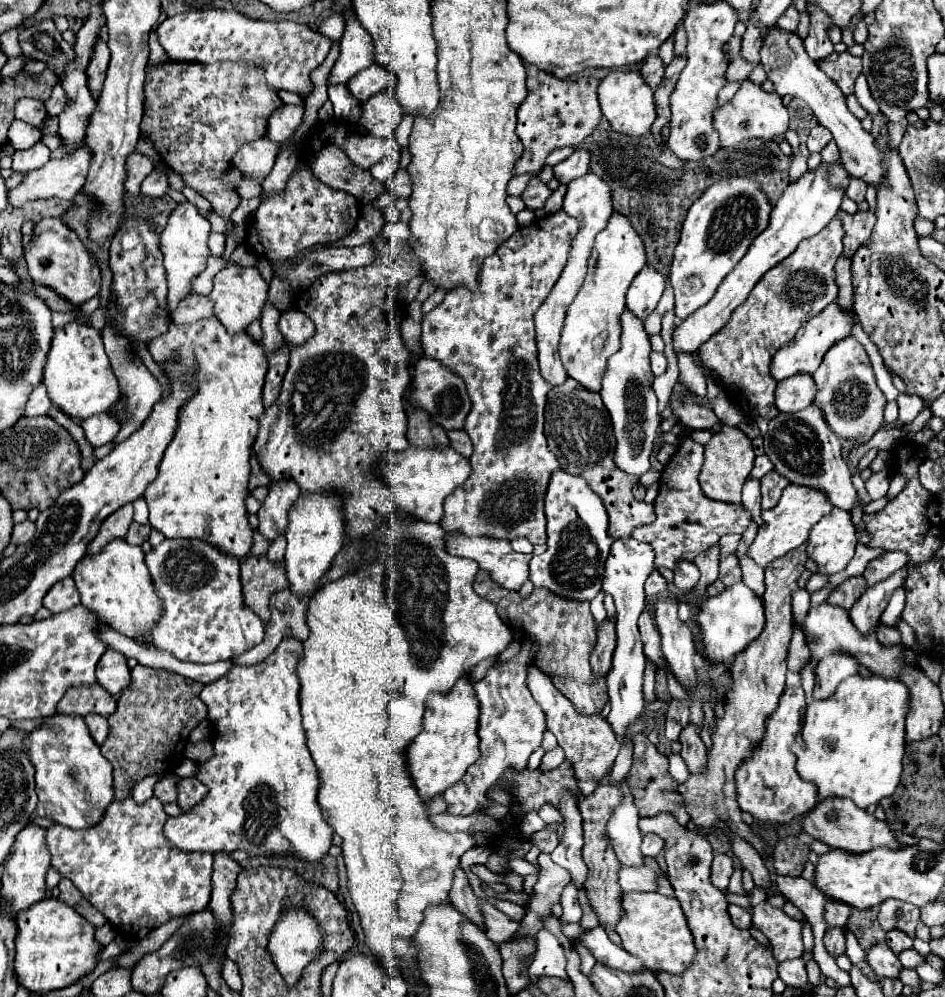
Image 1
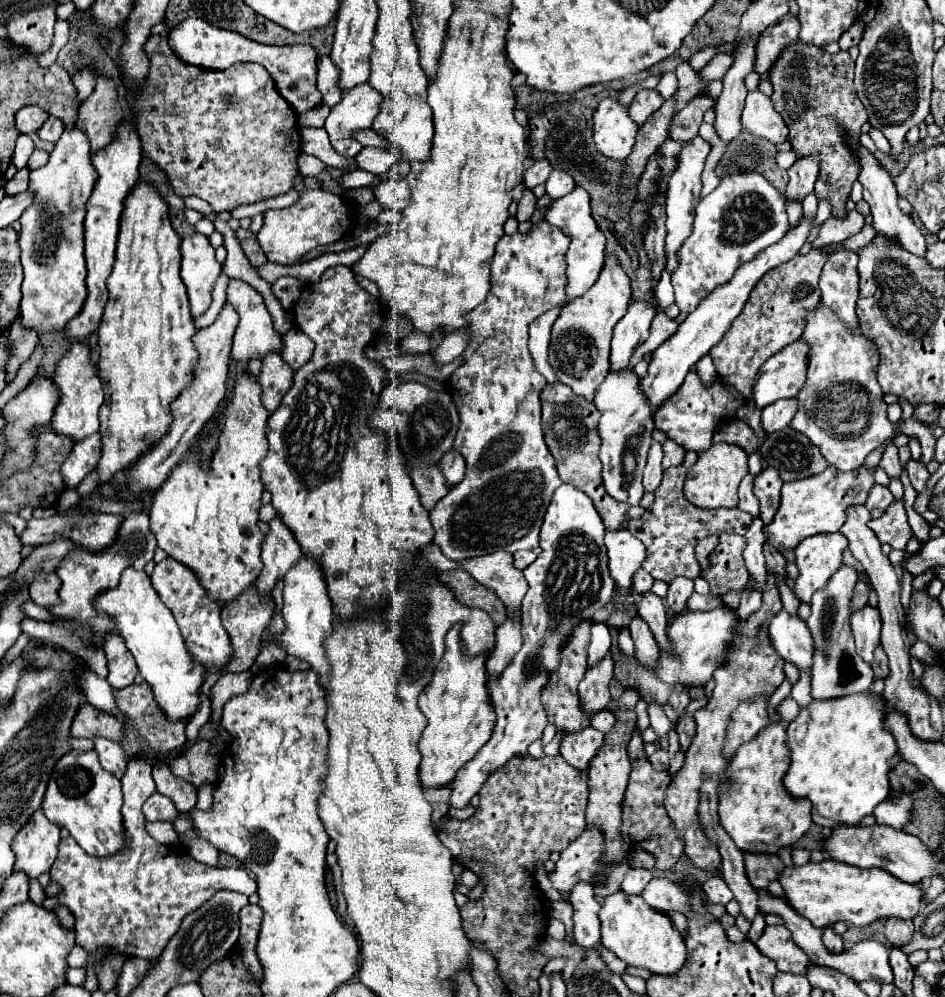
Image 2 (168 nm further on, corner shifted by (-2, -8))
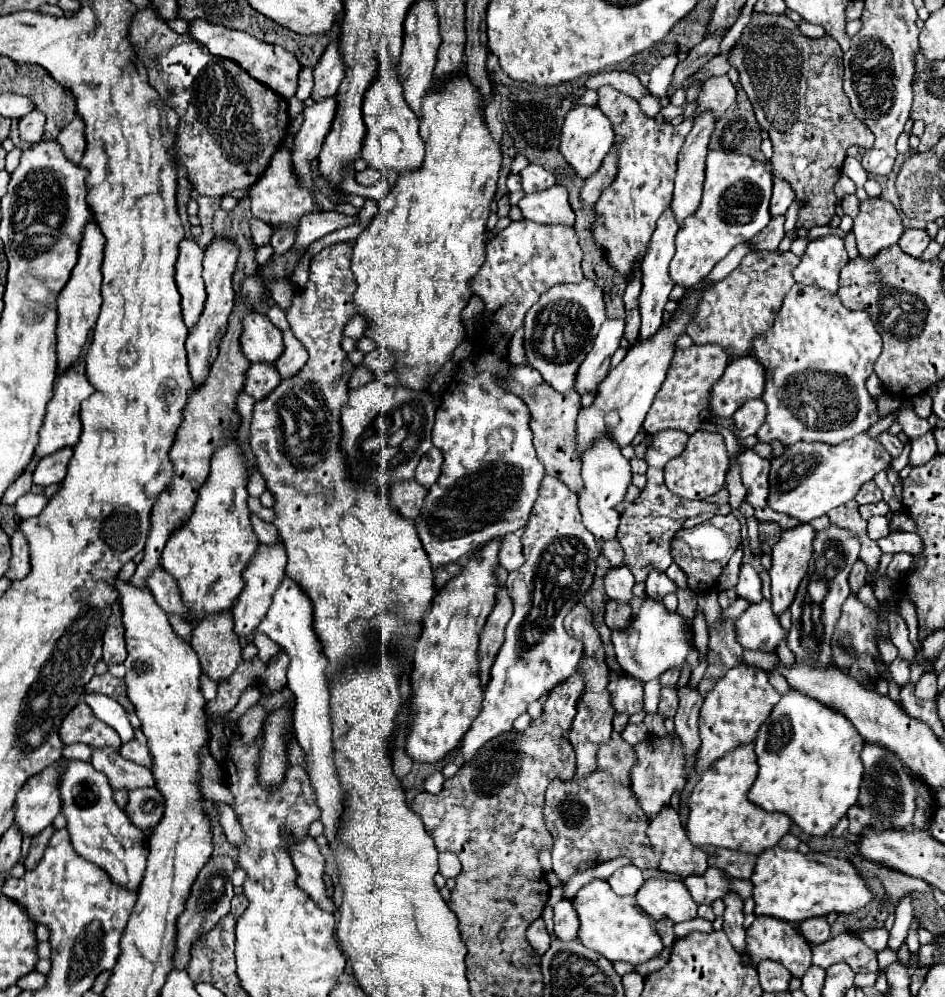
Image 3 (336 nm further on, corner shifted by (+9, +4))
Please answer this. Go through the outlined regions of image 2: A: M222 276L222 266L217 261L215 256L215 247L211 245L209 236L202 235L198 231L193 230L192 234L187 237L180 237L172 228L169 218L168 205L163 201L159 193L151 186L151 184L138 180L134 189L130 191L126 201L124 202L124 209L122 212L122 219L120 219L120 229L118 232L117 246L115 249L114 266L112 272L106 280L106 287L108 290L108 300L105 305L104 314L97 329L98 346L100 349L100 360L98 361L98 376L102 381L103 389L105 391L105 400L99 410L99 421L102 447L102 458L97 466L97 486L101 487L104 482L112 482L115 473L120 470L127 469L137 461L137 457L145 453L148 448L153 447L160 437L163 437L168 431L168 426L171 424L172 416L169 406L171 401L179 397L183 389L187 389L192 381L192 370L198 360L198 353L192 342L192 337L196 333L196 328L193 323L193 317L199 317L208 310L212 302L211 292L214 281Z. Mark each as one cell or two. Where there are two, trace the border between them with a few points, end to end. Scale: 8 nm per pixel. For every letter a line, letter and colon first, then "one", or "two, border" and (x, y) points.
A: two, border (181, 237), (179, 242), (180, 277), (185, 286), (190, 313), (193, 316)

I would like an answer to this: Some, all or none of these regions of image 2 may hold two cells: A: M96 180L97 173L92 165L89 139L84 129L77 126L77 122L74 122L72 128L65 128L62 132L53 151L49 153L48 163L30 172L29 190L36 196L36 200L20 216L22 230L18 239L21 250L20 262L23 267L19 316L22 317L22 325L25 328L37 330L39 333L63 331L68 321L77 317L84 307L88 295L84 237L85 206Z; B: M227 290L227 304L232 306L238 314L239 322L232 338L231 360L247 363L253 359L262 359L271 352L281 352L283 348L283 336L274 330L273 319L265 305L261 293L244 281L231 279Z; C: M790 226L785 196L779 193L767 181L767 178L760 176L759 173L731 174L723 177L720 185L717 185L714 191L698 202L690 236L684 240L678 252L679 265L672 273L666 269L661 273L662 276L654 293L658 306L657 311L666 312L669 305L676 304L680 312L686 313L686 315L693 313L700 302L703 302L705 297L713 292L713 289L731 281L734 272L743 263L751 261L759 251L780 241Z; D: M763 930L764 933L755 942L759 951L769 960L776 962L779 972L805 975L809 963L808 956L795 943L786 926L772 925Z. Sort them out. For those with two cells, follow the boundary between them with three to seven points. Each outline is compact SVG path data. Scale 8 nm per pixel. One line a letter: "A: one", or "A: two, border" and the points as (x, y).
A: one
B: one
C: two, border (671, 273), (670, 284), (675, 303)
D: one

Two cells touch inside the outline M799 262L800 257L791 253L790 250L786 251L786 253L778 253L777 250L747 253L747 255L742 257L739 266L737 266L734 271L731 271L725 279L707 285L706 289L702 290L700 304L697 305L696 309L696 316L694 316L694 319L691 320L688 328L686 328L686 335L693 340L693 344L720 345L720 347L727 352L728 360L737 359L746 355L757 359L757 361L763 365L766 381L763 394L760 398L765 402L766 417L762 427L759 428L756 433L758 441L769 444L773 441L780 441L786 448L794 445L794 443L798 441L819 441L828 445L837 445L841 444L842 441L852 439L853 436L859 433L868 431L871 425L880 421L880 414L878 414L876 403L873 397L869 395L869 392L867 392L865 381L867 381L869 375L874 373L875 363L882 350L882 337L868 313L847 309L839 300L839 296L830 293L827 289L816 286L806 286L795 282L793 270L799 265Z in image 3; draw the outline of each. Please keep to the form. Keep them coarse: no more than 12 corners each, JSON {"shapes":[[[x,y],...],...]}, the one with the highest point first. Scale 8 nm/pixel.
{"shapes":[[[790,250],[747,253],[702,290],[693,344],[744,357],[795,285]],[[795,282],[745,354],[756,433],[837,445],[880,414],[868,313]]]}

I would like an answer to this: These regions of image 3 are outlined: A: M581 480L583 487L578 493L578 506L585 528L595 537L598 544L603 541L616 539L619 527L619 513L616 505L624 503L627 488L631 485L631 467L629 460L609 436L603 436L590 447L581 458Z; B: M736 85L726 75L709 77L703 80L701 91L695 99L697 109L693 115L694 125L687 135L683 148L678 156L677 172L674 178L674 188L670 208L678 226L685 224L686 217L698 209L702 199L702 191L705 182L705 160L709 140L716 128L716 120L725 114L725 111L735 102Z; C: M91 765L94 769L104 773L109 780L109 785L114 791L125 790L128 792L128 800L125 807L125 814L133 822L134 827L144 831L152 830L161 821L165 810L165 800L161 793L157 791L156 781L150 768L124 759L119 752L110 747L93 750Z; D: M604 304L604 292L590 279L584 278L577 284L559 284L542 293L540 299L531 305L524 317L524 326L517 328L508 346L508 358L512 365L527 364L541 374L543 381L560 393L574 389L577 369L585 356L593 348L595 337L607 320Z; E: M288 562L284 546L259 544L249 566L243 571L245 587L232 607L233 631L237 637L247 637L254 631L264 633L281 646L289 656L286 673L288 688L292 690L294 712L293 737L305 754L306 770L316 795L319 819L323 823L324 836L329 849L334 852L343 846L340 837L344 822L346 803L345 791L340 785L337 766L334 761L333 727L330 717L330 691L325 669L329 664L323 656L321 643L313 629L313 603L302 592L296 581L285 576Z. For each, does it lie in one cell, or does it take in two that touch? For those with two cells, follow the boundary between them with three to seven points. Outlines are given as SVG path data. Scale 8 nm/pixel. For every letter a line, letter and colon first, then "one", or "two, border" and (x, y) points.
A: one
B: two, border (694, 118), (708, 109), (716, 119)
C: two, border (155, 787), (137, 787), (128, 792)
D: two, border (524, 326), (523, 349), (526, 363)
E: two, border (284, 575), (272, 595), (271, 603), (262, 620), (256, 626), (256, 630)

